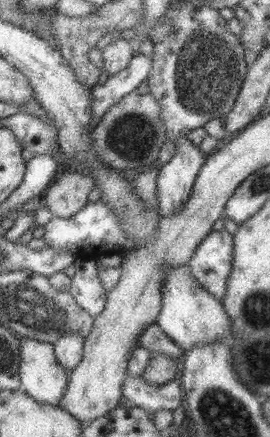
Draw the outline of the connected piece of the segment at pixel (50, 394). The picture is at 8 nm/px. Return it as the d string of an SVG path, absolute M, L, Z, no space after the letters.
M18 337L19 389L43 404L58 407L68 373L57 364L53 345L27 337Z

